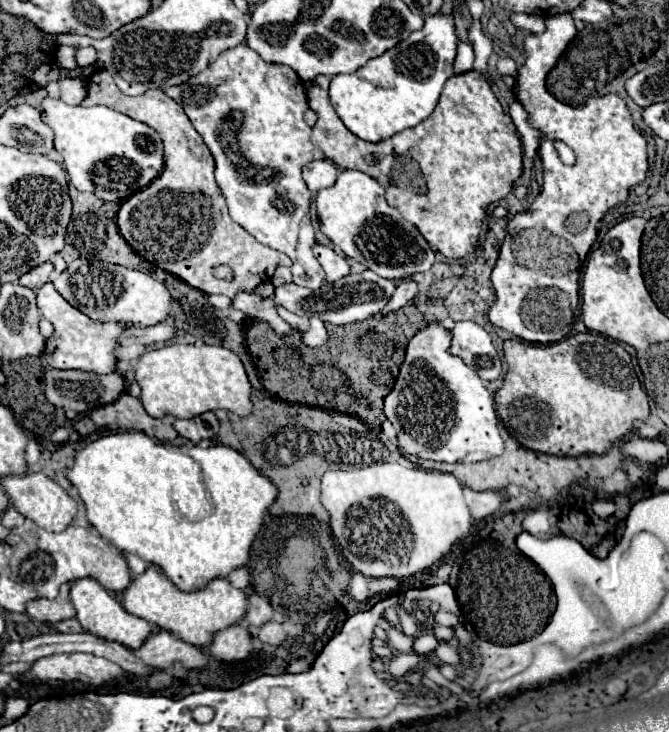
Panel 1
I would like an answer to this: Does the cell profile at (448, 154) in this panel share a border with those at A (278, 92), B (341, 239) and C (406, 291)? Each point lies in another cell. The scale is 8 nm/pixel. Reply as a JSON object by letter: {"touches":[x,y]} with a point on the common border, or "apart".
{"A":{"touches":[314,145]},"B":{"touches":[391,206]},"C":"apart"}

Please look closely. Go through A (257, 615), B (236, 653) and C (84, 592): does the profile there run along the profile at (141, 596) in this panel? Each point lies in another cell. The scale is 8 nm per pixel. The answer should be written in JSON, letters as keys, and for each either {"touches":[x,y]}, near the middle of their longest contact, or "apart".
{"A":{"touches":[246,607]},"B":{"touches":[219,631]},"C":{"touches":[136,615]}}

